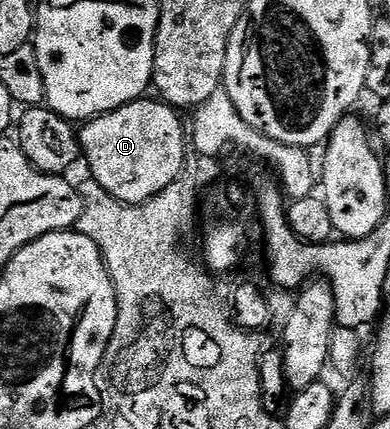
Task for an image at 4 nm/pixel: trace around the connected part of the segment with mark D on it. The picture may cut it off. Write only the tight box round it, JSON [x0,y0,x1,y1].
[78,98,190,205]

